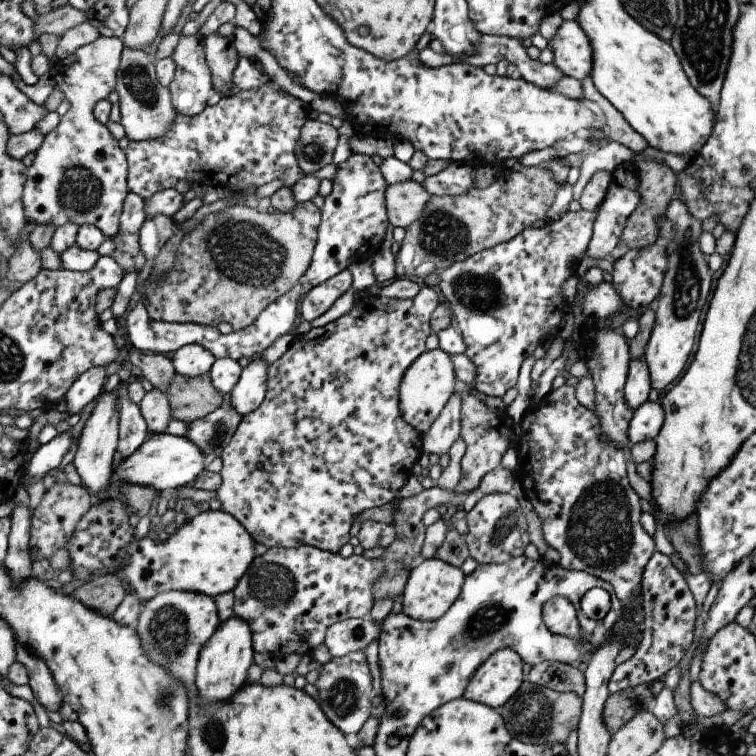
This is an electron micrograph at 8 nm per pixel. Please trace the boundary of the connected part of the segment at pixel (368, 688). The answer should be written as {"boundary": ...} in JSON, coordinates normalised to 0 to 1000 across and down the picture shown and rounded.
{"boundary":[[[468,861],[454,869],[439,869],[434,876],[421,882],[423,882],[423,889],[417,907],[423,937],[434,952],[438,952],[438,956],[443,958],[444,963],[448,963],[456,974],[472,971],[492,944],[492,923],[496,921],[492,893],[487,884],[483,862]]]}

